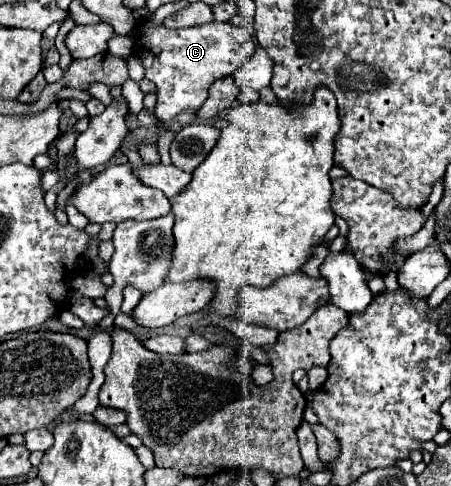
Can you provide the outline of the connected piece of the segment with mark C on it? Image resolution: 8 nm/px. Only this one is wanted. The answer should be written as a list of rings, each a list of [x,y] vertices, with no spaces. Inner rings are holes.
[[[220,21],[188,29],[166,29],[162,25],[146,29],[144,25],[136,25],[132,39],[136,55],[146,71],[144,77],[154,81],[158,87],[156,117],[160,121],[172,121],[182,111],[198,113],[208,97],[210,85],[216,79],[232,75],[256,51],[256,45],[246,29]]]

